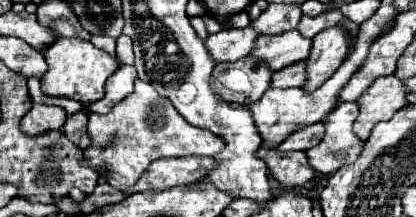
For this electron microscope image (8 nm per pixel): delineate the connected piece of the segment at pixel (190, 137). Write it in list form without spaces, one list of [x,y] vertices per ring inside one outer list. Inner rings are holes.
[[[137,79],[135,91],[125,97],[125,101],[121,101],[117,107],[113,107],[107,115],[97,115],[97,113],[89,113],[89,125],[87,131],[91,135],[93,145],[89,149],[85,149],[85,159],[89,161],[89,165],[99,171],[101,167],[107,169],[107,181],[119,189],[125,191],[127,187],[131,187],[141,173],[155,161],[161,157],[189,157],[189,155],[217,155],[223,147],[225,141],[219,139],[217,135],[213,135],[207,129],[199,129],[189,125],[175,109],[169,101],[165,101],[165,97],[161,97],[149,83]]]

